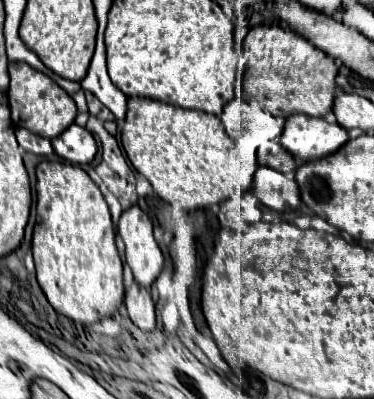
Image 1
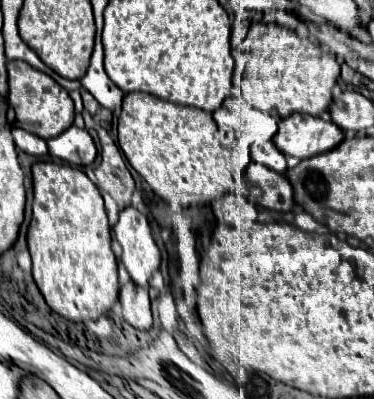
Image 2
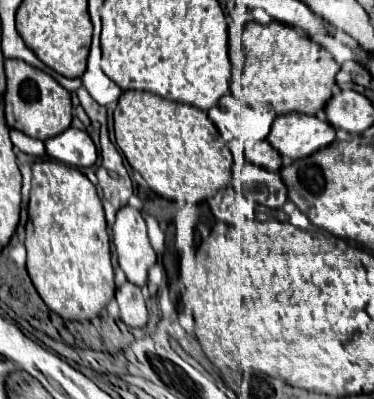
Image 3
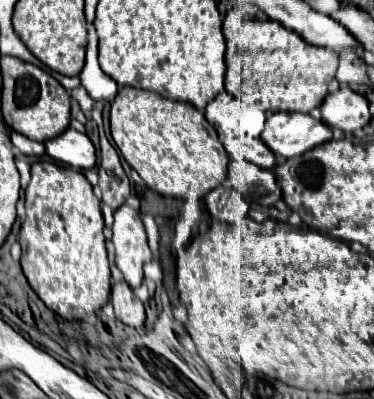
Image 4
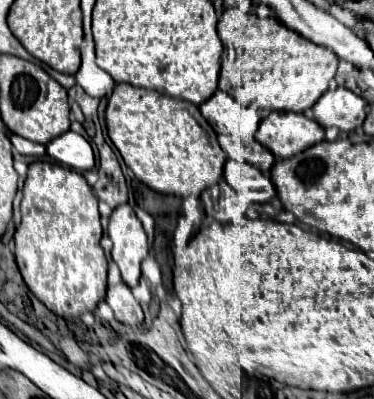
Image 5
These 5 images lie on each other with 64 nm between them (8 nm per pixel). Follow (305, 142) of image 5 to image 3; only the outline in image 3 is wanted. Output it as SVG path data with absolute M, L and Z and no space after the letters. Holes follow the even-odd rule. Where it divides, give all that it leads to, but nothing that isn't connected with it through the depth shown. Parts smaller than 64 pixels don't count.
M308 114L278 116L268 134L272 148L292 160L312 156L312 152L318 152L334 140L336 130L326 120Z

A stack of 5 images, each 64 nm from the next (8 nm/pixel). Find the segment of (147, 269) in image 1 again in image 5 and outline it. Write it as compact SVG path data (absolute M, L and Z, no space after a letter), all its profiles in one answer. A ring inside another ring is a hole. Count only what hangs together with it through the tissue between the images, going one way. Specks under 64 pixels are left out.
M128 204L118 206L110 216L108 236L114 242L112 260L118 264L124 282L134 288L140 280L140 262L148 256L150 246L142 222Z

